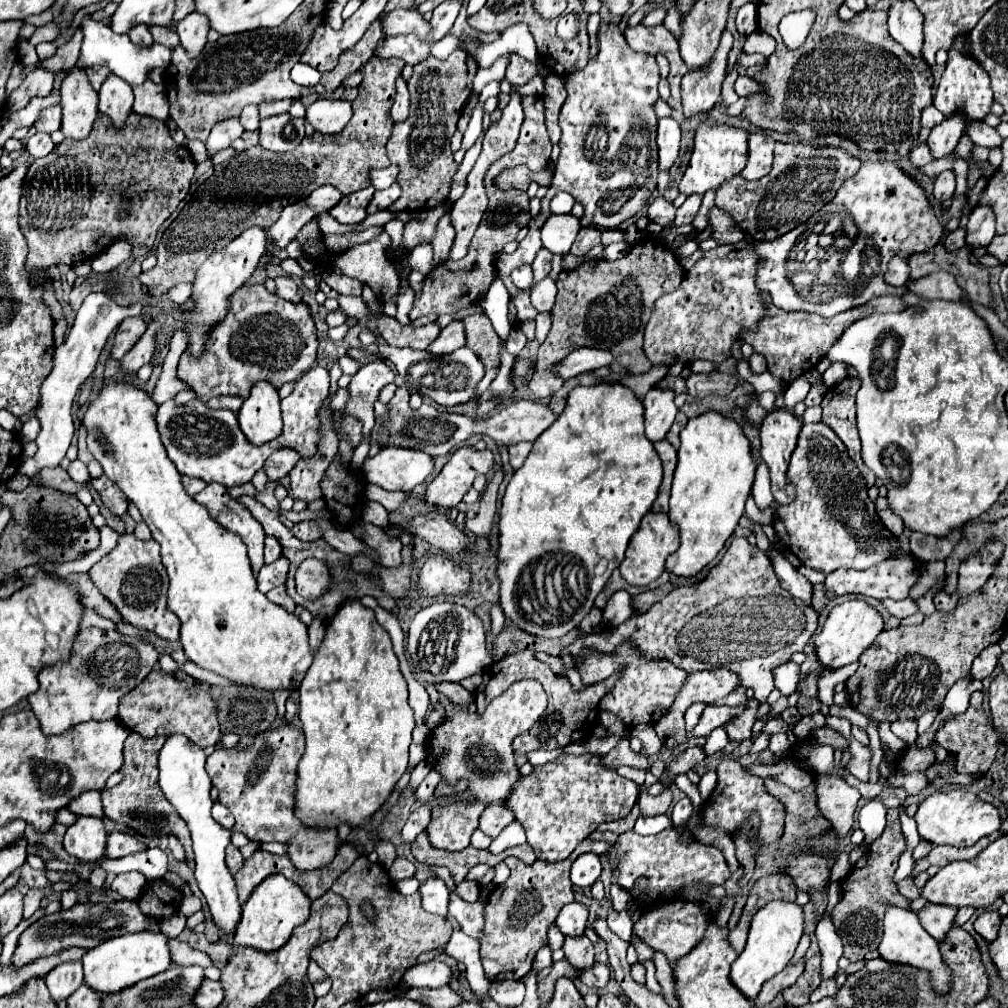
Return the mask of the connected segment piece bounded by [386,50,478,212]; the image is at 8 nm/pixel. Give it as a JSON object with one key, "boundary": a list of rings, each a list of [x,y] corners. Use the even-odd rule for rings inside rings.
{"boundary":[[[454,50],[446,60],[428,58],[428,62],[424,60],[422,64],[414,66],[414,76],[408,82],[412,98],[410,116],[408,120],[394,124],[392,136],[386,144],[390,162],[400,168],[398,184],[402,188],[402,196],[388,210],[422,212],[448,198],[452,176],[458,170],[448,140],[456,132],[456,122],[460,118],[464,102],[472,92],[476,70],[478,64],[464,50]]]}

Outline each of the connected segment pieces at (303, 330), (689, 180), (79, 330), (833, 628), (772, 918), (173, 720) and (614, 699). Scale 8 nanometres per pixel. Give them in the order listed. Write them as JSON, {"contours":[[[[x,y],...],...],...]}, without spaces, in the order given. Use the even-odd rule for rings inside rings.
{"contours":[[[[246,284],[230,298],[230,312],[210,334],[204,354],[200,358],[182,354],[178,378],[204,402],[220,394],[246,398],[250,388],[260,380],[280,388],[300,378],[314,364],[316,348],[316,326],[306,304],[292,304],[270,294],[264,286]]],[[[700,126],[694,138],[694,152],[690,164],[680,180],[678,190],[686,196],[692,194],[706,194],[708,190],[718,190],[722,182],[738,176],[746,166],[746,150],[748,150],[748,132],[736,130],[730,126]]],[[[92,292],[84,304],[80,306],[74,326],[66,338],[66,342],[62,346],[56,348],[54,352],[54,368],[52,372],[46,376],[44,384],[42,384],[42,394],[40,394],[40,406],[38,406],[38,420],[42,424],[42,430],[36,438],[38,444],[38,452],[32,458],[22,458],[20,462],[20,474],[32,478],[36,476],[42,468],[46,466],[58,466],[60,460],[64,458],[72,436],[74,436],[74,424],[72,424],[72,400],[80,388],[82,382],[86,382],[86,378],[94,372],[94,366],[98,362],[100,350],[104,348],[108,336],[118,328],[118,324],[128,318],[128,316],[139,317],[142,315],[142,304],[136,303],[131,307],[122,307],[114,304],[110,300],[110,296],[102,294],[102,292]]],[[[848,600],[840,606],[834,606],[832,612],[826,618],[826,624],[822,628],[822,632],[816,636],[814,644],[816,644],[816,656],[822,668],[826,670],[838,670],[846,664],[852,664],[860,658],[860,654],[874,642],[874,638],[882,632],[884,622],[880,618],[880,614],[868,606],[866,602],[860,600]]],[[[774,900],[774,902],[766,904],[752,918],[746,948],[730,966],[730,982],[734,986],[738,986],[738,990],[748,1000],[754,1000],[758,996],[762,984],[788,966],[788,962],[802,938],[802,928],[804,928],[804,916],[802,916],[802,908],[798,904],[782,902],[782,900]]],[[[152,670],[148,678],[128,692],[120,700],[120,712],[118,720],[130,728],[132,732],[140,734],[142,738],[154,738],[160,734],[186,734],[190,742],[194,742],[200,748],[214,746],[220,740],[220,728],[218,728],[218,706],[212,700],[210,684],[198,684],[194,690],[186,688],[186,684],[174,674],[166,674],[164,670]]],[[[622,644],[616,650],[616,654],[610,654],[610,656],[586,650],[586,662],[580,666],[580,674],[582,674],[584,684],[596,684],[600,680],[608,680],[612,674],[616,674],[616,670],[624,670],[624,674],[616,680],[616,686],[614,686],[612,694],[606,696],[606,704],[600,704],[600,708],[612,712],[614,716],[624,720],[630,728],[638,726],[642,722],[644,724],[648,724],[648,722],[654,724],[664,714],[668,714],[680,686],[684,684],[684,678],[686,678],[684,670],[672,666],[666,660],[648,662],[644,656],[640,658],[638,650],[628,646],[628,644]]]]}

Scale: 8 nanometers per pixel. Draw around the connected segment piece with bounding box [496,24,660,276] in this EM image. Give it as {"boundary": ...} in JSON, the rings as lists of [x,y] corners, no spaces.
{"boundary":[[[616,24],[600,26],[596,58],[566,76],[568,96],[560,110],[560,128],[562,134],[568,136],[560,138],[560,158],[548,194],[542,200],[542,212],[538,218],[530,220],[530,232],[522,242],[518,242],[518,250],[514,254],[498,256],[496,268],[500,276],[510,276],[514,268],[534,262],[540,248],[532,248],[532,244],[540,244],[540,238],[538,234],[534,236],[532,230],[538,230],[542,222],[546,222],[550,216],[548,204],[558,192],[572,194],[572,198],[584,206],[586,214],[582,226],[614,228],[648,204],[658,178],[658,116],[654,112],[658,80],[660,70],[654,56],[630,50]]]}

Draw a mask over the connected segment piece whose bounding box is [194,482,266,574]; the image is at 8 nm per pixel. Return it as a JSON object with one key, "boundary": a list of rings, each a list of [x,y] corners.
{"boundary":[[[216,482],[208,484],[202,492],[198,492],[194,496],[194,500],[198,504],[206,506],[210,516],[220,526],[236,532],[244,540],[244,544],[248,546],[248,558],[252,562],[252,570],[256,574],[264,564],[262,552],[264,552],[266,534],[264,534],[260,522],[252,518],[250,510],[246,506],[242,506],[238,500],[234,500],[226,492],[226,488],[222,484],[216,484]]]}

